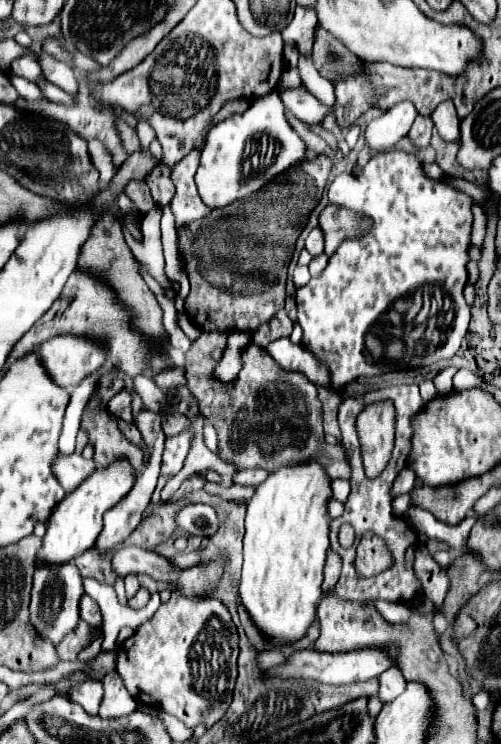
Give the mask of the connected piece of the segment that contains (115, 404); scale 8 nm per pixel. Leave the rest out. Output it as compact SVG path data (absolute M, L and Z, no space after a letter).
M121 390L119 394L115 394L109 402L107 408L111 414L115 414L117 418L125 420L125 422L133 422L133 414L131 414L131 394L127 390Z

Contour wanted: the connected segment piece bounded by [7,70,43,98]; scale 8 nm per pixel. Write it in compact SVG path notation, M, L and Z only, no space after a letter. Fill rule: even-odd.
M11 70L7 72L7 76L9 76L11 86L17 90L17 94L19 94L21 98L43 98L43 94L39 92L39 88L37 88L31 80L25 80L25 78L17 76L17 74L13 74Z

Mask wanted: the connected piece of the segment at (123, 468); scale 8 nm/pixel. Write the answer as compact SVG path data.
M119 458L105 468L97 468L91 476L87 476L87 480L81 482L71 494L67 494L61 500L61 504L57 504L57 508L53 510L47 534L43 538L43 546L37 554L37 562L61 564L89 550L103 528L103 514L111 510L133 488L135 476L137 476L135 468L125 458Z

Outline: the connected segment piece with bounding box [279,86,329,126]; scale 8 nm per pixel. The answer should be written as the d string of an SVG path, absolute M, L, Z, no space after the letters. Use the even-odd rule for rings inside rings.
M303 86L299 88L287 88L287 90L279 90L281 102L287 110L291 110L301 122L309 124L309 126L317 126L323 124L325 116L329 114L329 108L321 106L317 98L313 98Z

